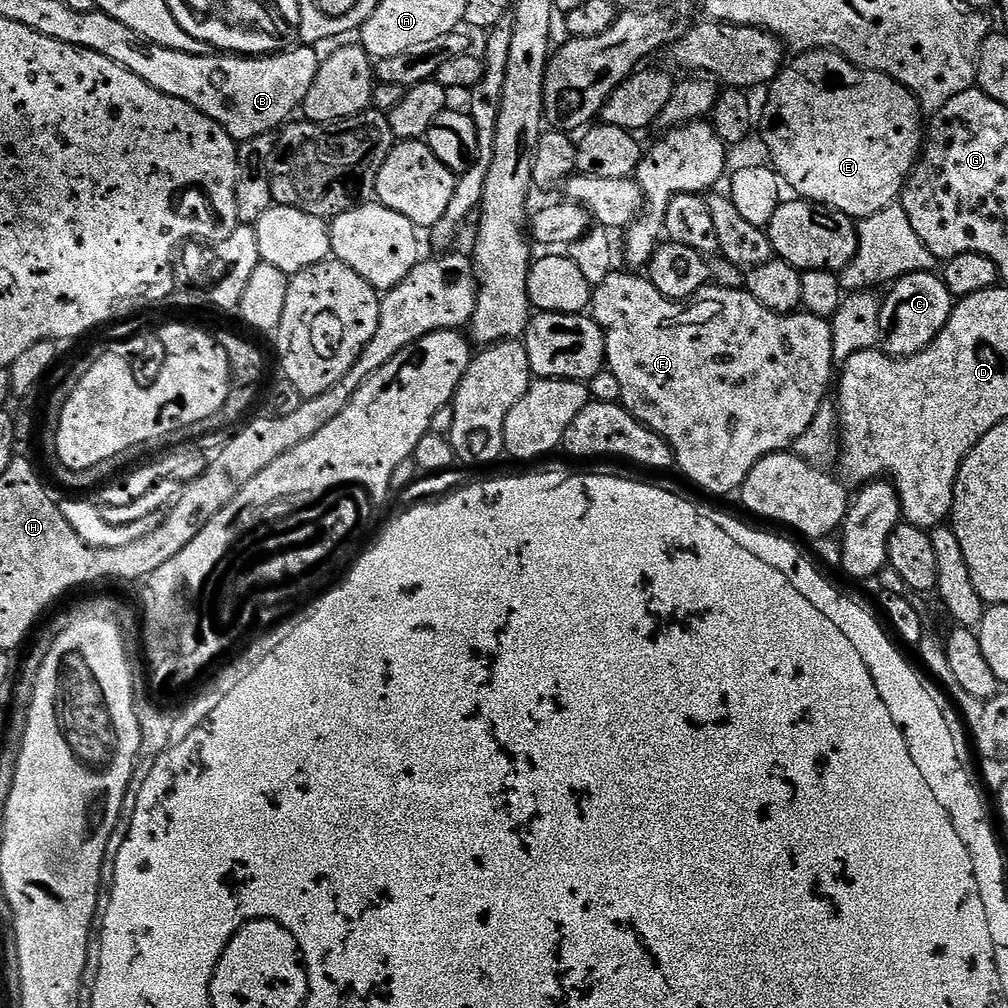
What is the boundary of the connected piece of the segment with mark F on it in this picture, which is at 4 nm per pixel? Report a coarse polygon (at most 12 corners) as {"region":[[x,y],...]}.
{"region":[[613,270],[590,315],[620,404],[712,496],[787,452],[832,326],[743,287]]}

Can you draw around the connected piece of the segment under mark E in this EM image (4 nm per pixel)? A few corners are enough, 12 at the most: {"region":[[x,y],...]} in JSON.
{"region":[[831,50],[781,68],[767,159],[861,222],[901,199],[922,109]]}

